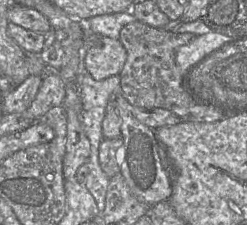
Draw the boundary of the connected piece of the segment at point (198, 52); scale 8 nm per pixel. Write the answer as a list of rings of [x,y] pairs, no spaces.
[[[217,32],[198,35],[191,42],[177,50],[176,64],[183,72],[192,63],[214,51],[229,38],[229,36]]]

